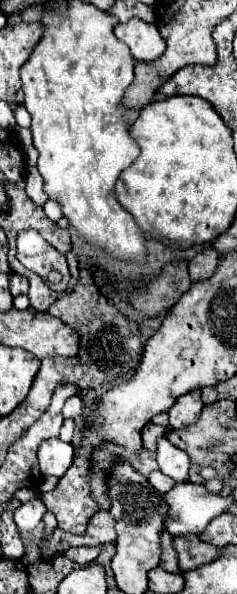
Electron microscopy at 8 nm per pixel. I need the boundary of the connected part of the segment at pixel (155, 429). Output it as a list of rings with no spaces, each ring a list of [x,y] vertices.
[[[147,423],[145,427],[143,427],[143,431],[141,431],[141,435],[143,435],[143,447],[145,449],[149,449],[149,451],[155,451],[155,447],[157,447],[157,441],[163,437],[163,435],[167,435],[167,427],[161,427],[161,425],[155,425],[155,423]]]

